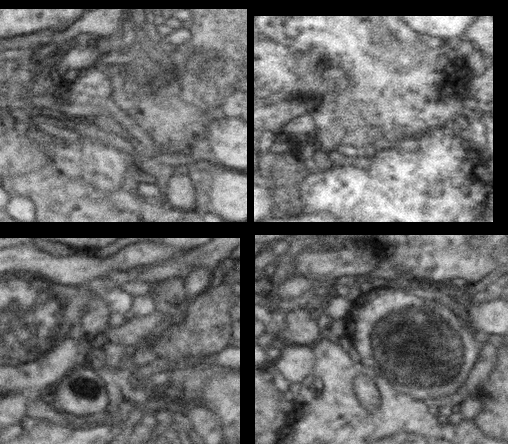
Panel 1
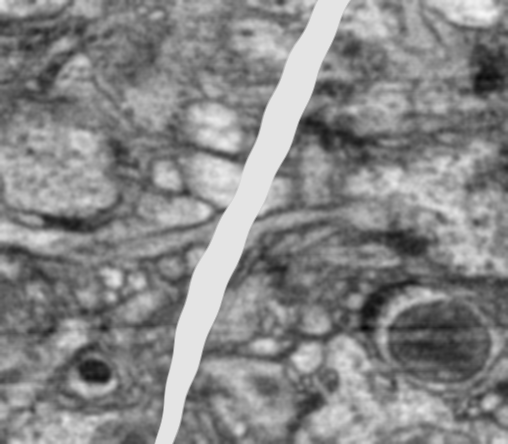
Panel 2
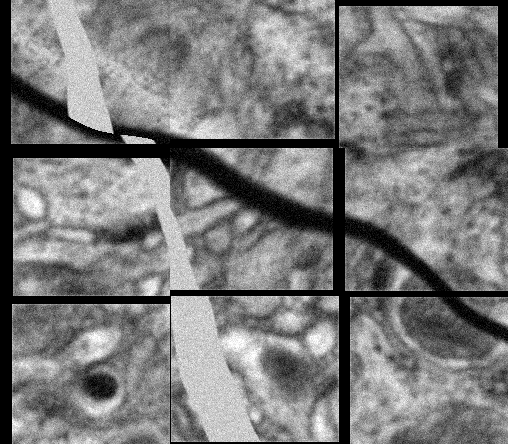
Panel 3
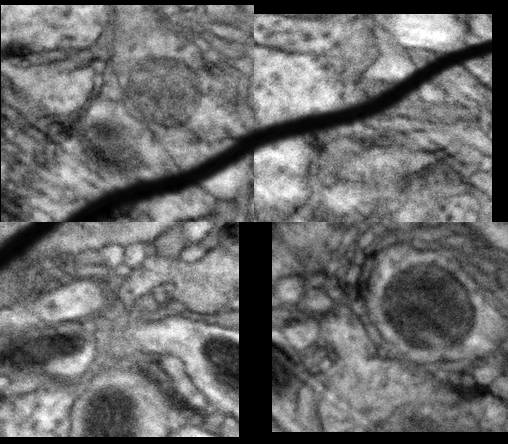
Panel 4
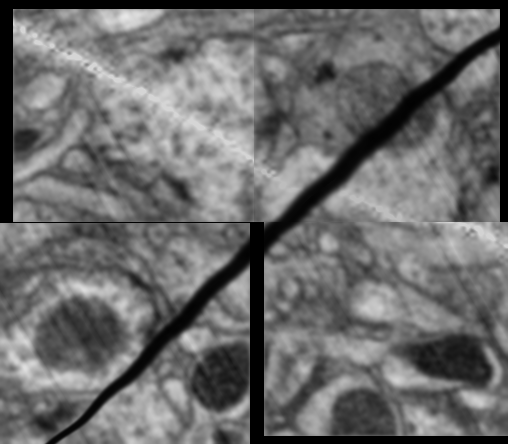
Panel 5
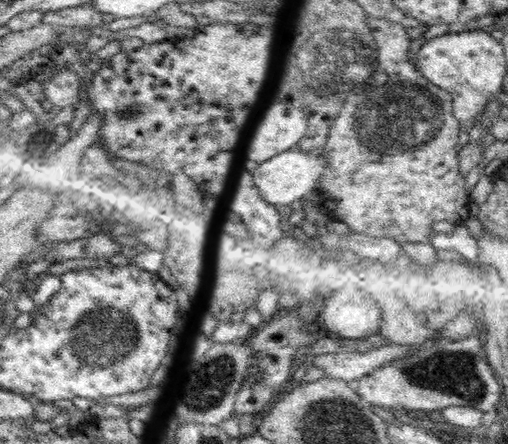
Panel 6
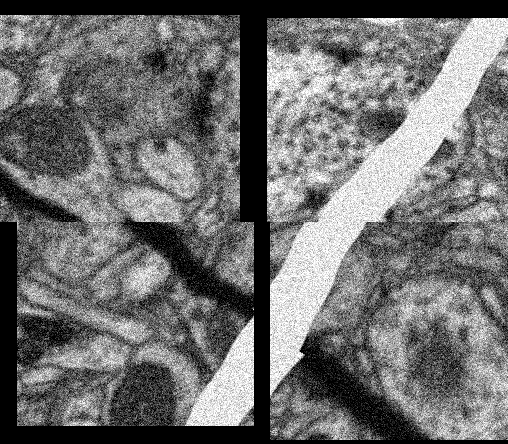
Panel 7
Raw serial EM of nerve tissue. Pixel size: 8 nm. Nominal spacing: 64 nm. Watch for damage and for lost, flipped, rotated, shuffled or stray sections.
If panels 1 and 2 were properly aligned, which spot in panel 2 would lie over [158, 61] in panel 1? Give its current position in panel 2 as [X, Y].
[136, 42]

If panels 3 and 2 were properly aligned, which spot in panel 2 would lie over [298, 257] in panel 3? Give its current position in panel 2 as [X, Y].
[283, 295]

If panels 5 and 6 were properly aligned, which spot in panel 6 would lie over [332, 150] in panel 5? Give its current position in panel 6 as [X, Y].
[294, 111]

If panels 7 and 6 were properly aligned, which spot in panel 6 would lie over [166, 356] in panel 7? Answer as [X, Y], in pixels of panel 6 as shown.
[313, 390]

